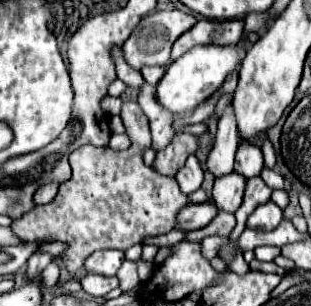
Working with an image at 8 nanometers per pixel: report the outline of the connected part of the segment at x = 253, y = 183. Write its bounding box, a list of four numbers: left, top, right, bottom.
[229,176,271,242]

